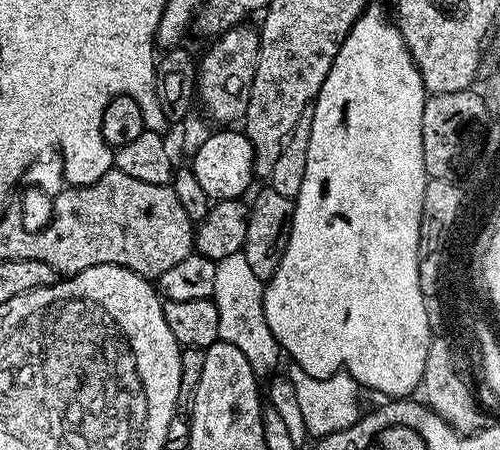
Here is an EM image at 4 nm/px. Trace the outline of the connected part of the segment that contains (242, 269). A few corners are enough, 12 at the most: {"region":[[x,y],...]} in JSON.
{"region":[[244,251],[217,261],[220,340],[259,378],[281,351]]}

